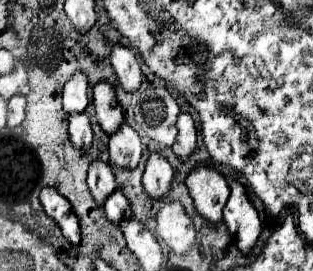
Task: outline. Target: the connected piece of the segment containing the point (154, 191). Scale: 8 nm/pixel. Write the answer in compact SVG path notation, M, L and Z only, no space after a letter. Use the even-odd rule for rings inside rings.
M151 154L143 172L143 188L151 200L163 200L169 190L171 190L171 180L173 180L173 168L169 162L159 156Z

